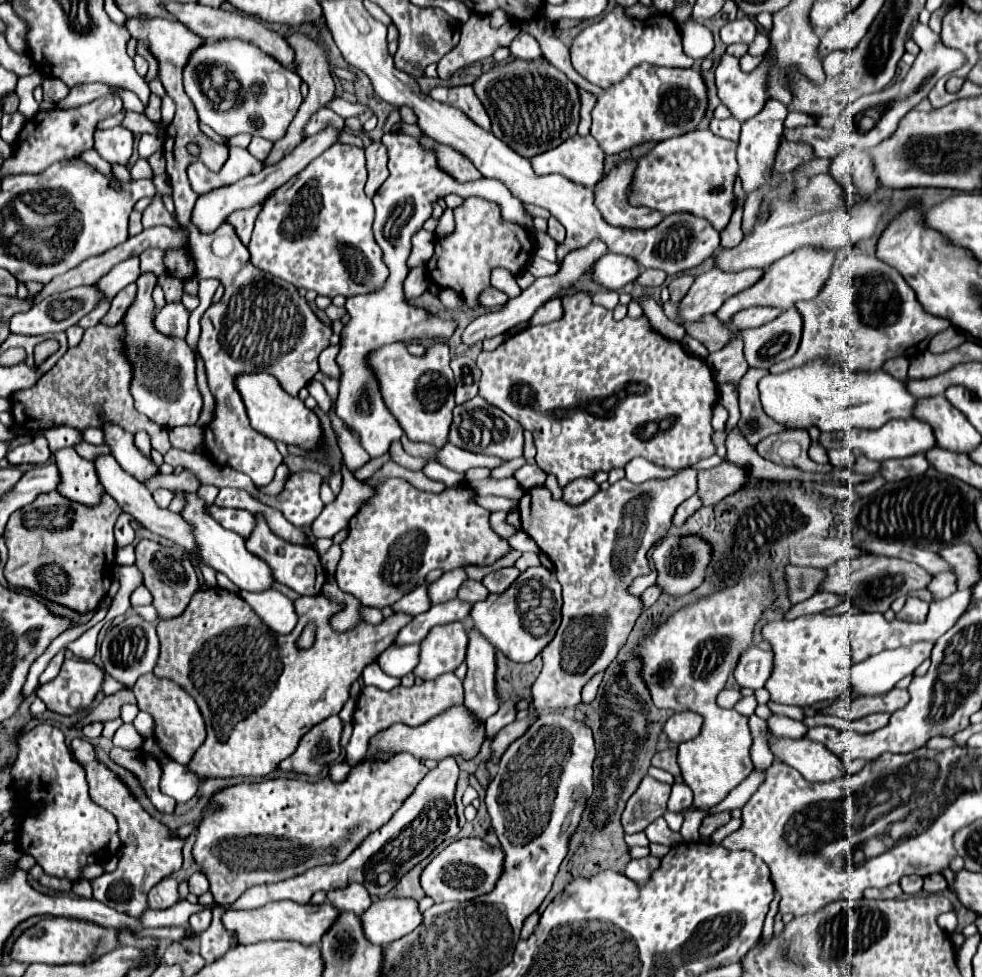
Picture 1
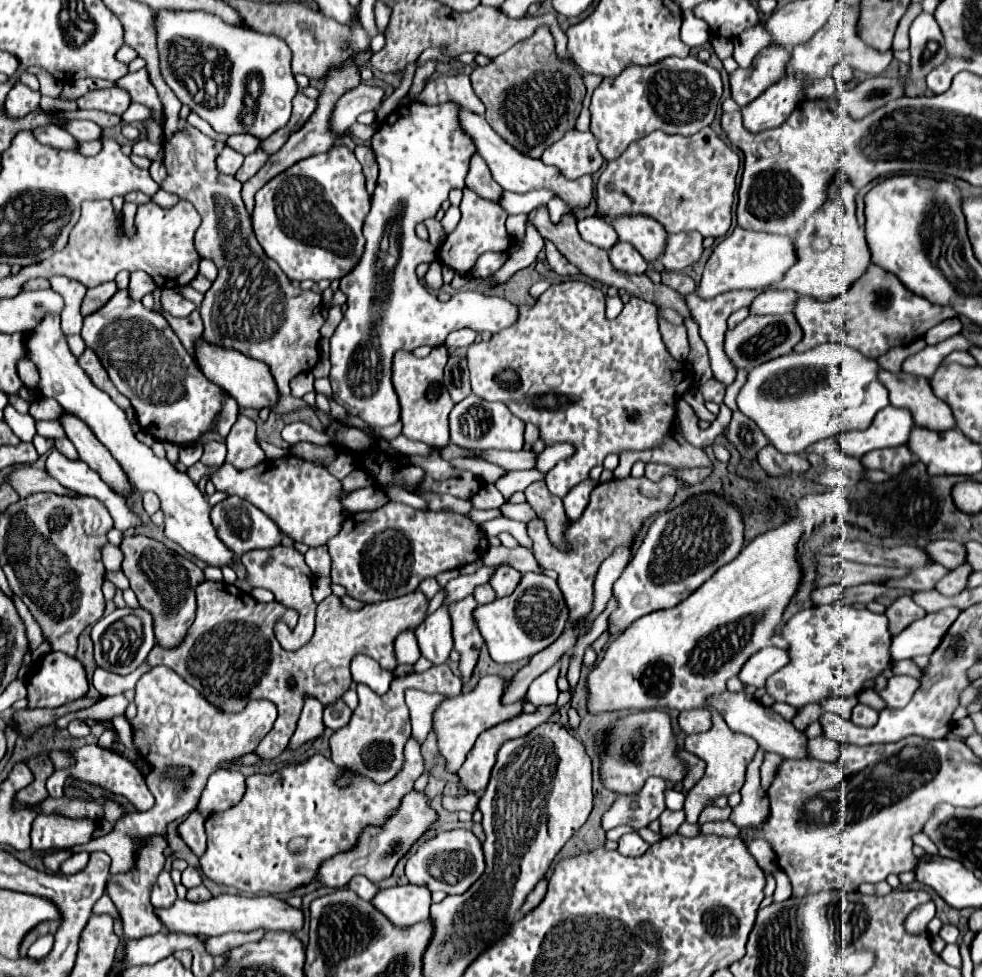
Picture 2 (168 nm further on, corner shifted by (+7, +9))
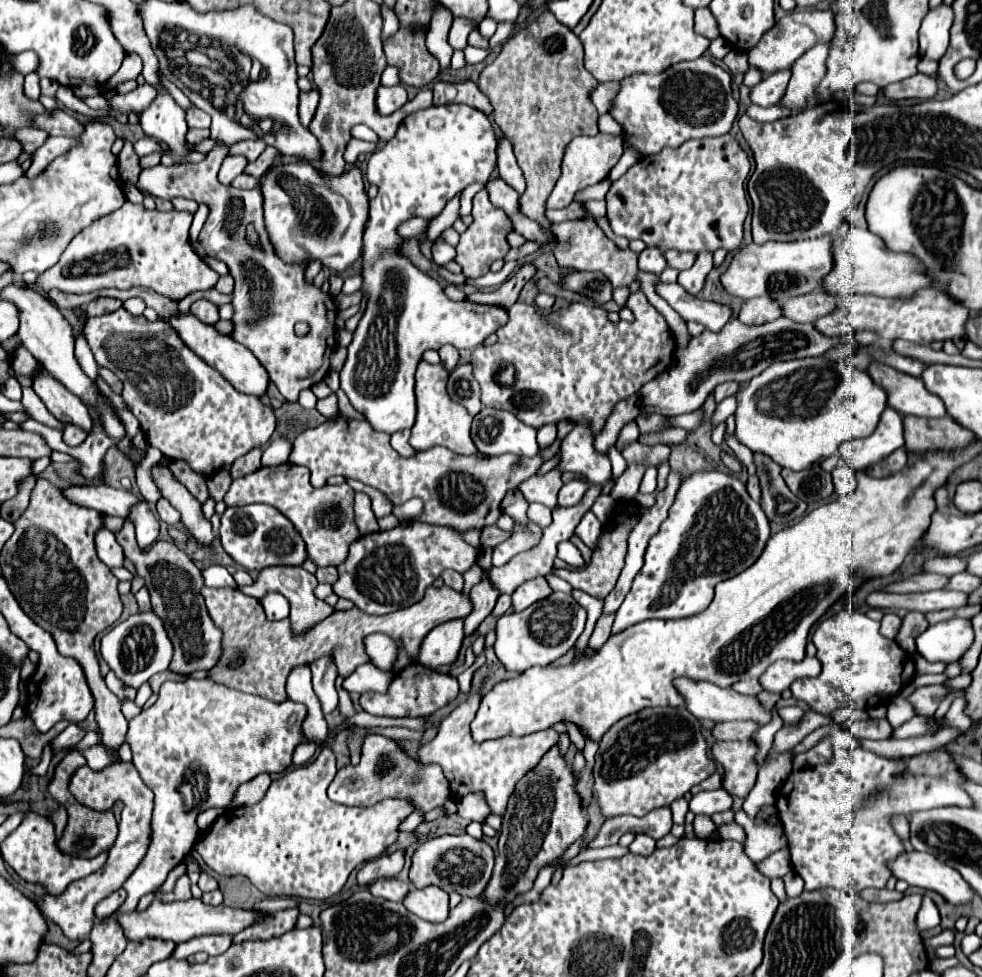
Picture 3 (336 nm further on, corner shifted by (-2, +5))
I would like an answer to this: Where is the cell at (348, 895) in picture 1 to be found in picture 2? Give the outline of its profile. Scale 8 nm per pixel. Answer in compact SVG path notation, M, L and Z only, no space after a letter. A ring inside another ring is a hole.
M355 876L355 878L349 882L349 888L351 888L353 892L357 892L357 896L361 896L361 898L365 898L365 900L373 900L373 896L379 892L379 888L377 888L373 882L369 882L365 876Z

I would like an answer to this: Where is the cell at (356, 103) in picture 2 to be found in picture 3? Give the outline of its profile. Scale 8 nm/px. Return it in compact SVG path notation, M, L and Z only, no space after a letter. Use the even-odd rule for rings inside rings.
M380 86L376 92L376 108L382 116L390 116L396 112L400 106L406 104L406 90L402 86Z

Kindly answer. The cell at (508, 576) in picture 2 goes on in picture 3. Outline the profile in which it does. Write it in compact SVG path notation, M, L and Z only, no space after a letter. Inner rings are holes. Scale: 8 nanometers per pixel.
M544 578L526 580L526 584L520 584L512 594L512 610L520 612L522 608L528 608L530 604L534 604L550 594L552 594L552 590Z

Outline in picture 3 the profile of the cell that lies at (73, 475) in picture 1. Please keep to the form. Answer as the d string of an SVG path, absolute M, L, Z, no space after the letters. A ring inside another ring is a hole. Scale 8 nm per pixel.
M66 424L66 428L64 428L64 442L68 446L78 446L78 444L84 442L84 438L86 438L86 432L84 430L80 430L78 426Z

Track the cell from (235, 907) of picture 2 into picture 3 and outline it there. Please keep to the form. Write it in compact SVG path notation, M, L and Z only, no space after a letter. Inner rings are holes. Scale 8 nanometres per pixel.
M154 900L148 910L144 912L132 912L124 914L118 918L118 922L124 928L126 938L130 940L144 940L144 938L162 938L162 940L172 940L176 944L186 942L196 936L204 934L220 934L220 936L234 936L242 928L248 928L258 920L258 916L266 916L266 912L260 910L246 910L246 908L230 908L230 906L208 906L202 900L186 900L186 902L162 902Z

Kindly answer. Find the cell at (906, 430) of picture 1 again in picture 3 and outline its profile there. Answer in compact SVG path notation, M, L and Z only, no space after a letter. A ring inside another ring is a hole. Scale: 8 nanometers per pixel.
M886 408L886 420L882 420L878 424L878 428L874 430L872 436L868 438L856 438L856 440L848 440L840 446L840 454L842 458L848 462L850 468L854 470L866 470L870 464L876 464L880 460L884 460L886 456L890 456L896 448L904 446L904 418L902 414L898 414L894 408Z

